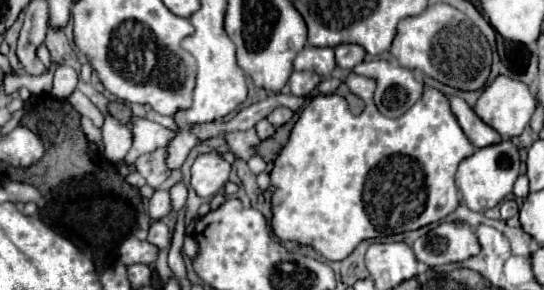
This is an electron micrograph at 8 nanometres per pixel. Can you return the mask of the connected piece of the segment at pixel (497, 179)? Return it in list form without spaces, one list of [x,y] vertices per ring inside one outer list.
[[[502,138],[502,142],[496,142],[494,146],[476,148],[476,152],[466,158],[456,172],[456,184],[462,190],[462,198],[470,210],[488,210],[494,208],[498,202],[502,202],[510,192],[520,174],[520,154],[512,140]]]

